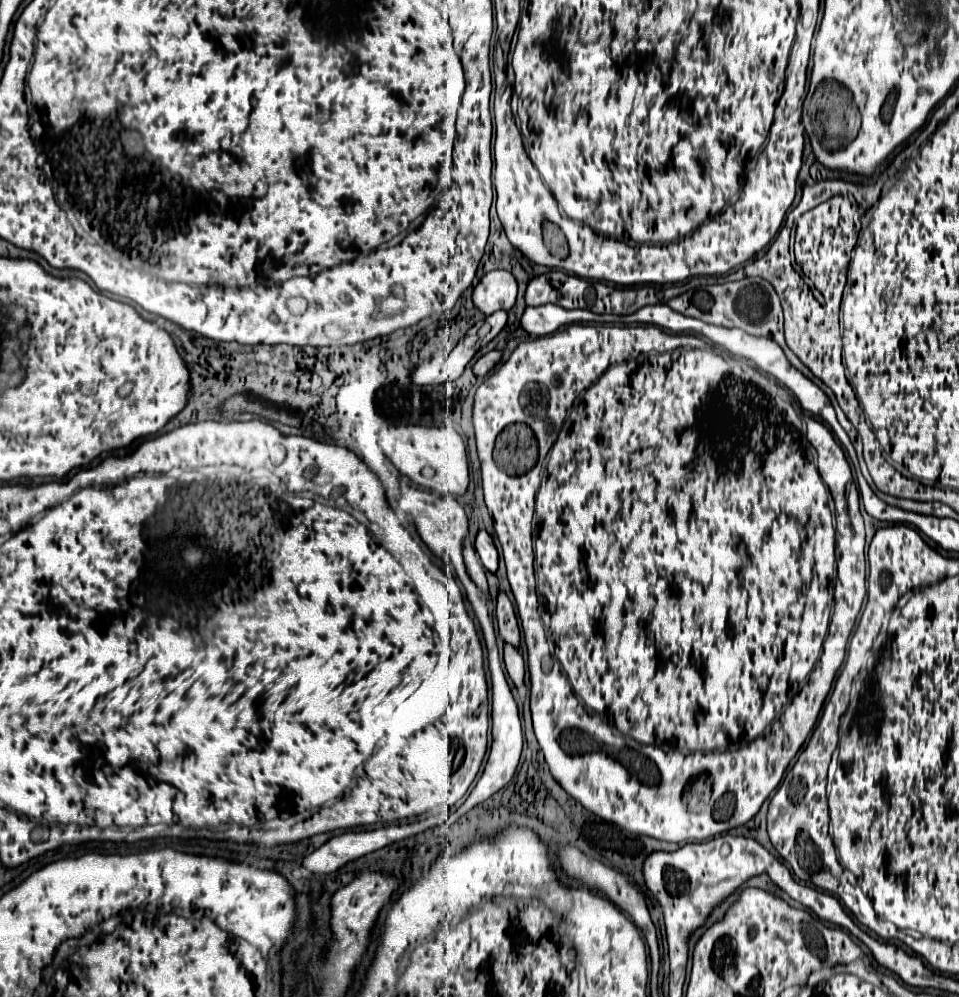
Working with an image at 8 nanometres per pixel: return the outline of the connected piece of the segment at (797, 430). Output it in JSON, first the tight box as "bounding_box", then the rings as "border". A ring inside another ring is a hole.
{"bounding_box":[473,324,867,844],"border":[[[571,324],[563,330],[557,330],[553,336],[521,342],[513,350],[509,360],[499,364],[493,374],[483,380],[473,398],[473,428],[481,462],[485,504],[493,516],[495,532],[503,548],[507,578],[515,596],[521,630],[527,644],[533,730],[545,754],[545,762],[561,788],[577,802],[581,802],[589,812],[621,826],[631,834],[645,834],[675,844],[703,842],[745,824],[759,812],[767,796],[779,786],[783,772],[818,721],[823,702],[831,690],[843,658],[846,657],[845,649],[851,630],[867,594],[865,528],[859,512],[859,492],[845,452],[833,438],[831,430],[823,422],[805,414],[805,432],[803,420],[793,408],[793,396],[785,386],[779,386],[779,382],[763,376],[757,368],[749,366],[743,360],[727,360],[711,346],[699,348],[699,344],[705,342],[691,334],[663,332],[657,326],[621,328]],[[511,422],[525,422],[539,440],[539,464],[523,476],[503,474],[493,460],[495,438]],[[829,492],[833,496],[837,514],[837,562]],[[535,562],[539,564],[539,596]],[[701,772],[709,774],[713,782],[711,802],[705,804],[701,812],[689,812],[681,804],[681,796],[685,786]]]}

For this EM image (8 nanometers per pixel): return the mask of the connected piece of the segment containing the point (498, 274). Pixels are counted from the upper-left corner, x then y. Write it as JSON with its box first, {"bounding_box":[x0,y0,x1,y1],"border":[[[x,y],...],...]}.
{"bounding_box":[473,270,517,316],"border":[[[507,270],[487,272],[473,288],[473,304],[485,316],[497,310],[511,310],[515,298],[517,298],[517,282],[513,274]]]}

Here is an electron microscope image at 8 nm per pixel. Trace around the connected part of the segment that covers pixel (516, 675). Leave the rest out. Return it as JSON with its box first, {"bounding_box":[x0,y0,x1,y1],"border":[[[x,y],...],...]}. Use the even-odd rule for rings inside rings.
{"bounding_box":[503,644,525,686],"border":[[[503,644],[503,654],[505,654],[505,666],[507,666],[511,680],[515,682],[515,686],[521,686],[523,676],[525,676],[525,664],[523,664],[521,652],[511,644]]]}

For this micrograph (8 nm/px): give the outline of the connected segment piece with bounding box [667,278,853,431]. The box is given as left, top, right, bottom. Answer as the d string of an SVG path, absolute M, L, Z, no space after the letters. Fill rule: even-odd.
M743 278L743 280L735 280L735 282L725 282L725 284L713 284L713 286L707 286L705 288L711 298L713 298L713 306L711 310L703 312L699 308L693 306L693 302L689 302L689 298L685 296L677 296L677 298L671 298L667 302L667 306L671 306L673 310L681 312L681 314L687 314L687 316L693 316L693 318L699 318L707 324L715 324L715 326L725 326L725 328L741 328L745 330L747 334L753 334L753 336L769 336L773 338L781 348L783 352L787 354L789 362L801 370L807 378L811 378L815 384L817 384L825 394L827 394L831 404L833 405L837 419L845 431L849 431L850 427L853 427L851 422L845 416L845 413L841 410L837 399L833 391L826 386L819 378L815 377L811 370L789 350L789 346L785 344L784 330L783 330L783 310L781 310L781 302L779 302L779 296L775 292L775 288L763 280L763 278Z

